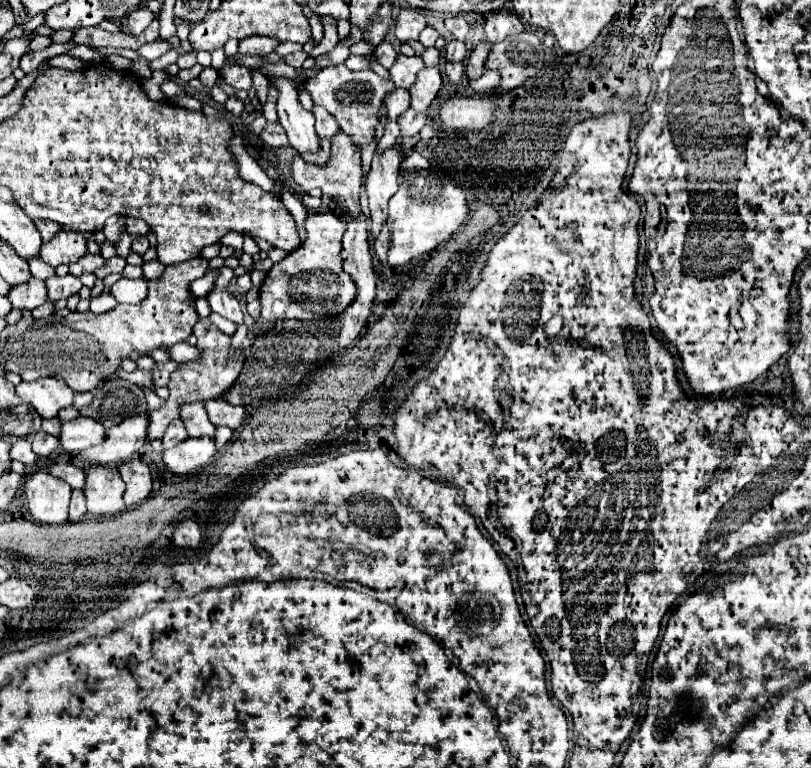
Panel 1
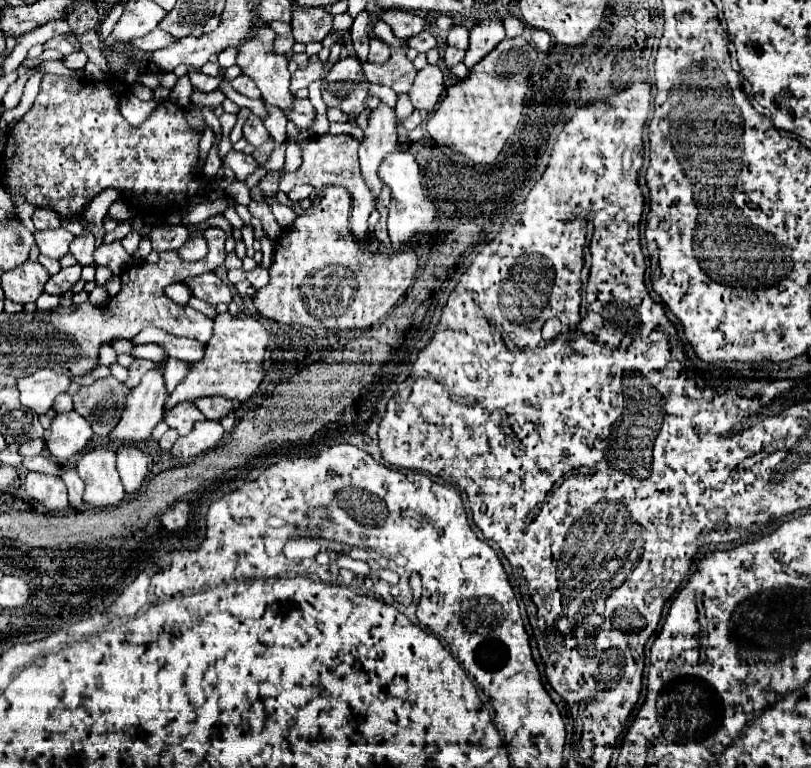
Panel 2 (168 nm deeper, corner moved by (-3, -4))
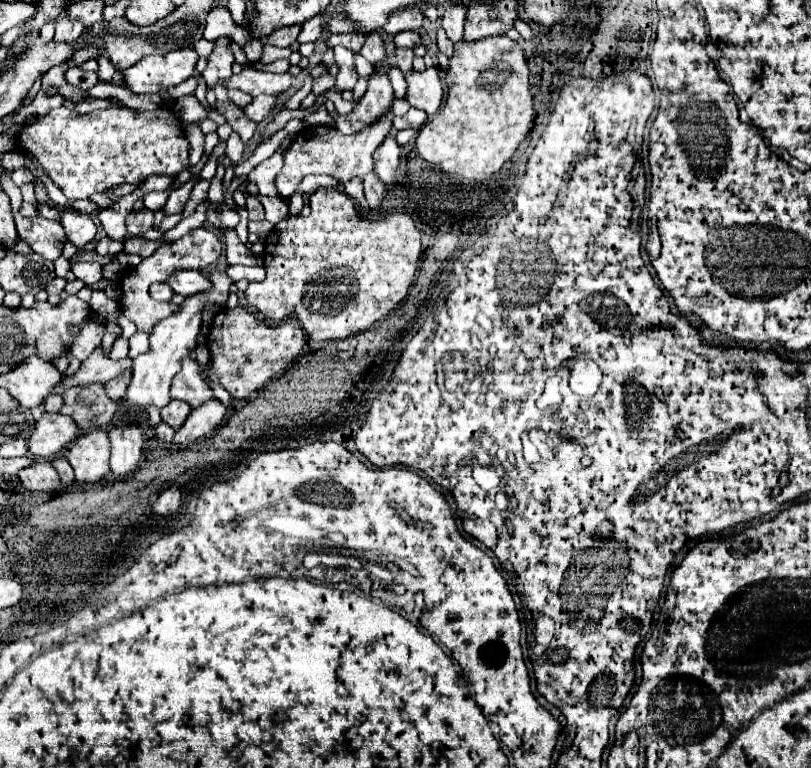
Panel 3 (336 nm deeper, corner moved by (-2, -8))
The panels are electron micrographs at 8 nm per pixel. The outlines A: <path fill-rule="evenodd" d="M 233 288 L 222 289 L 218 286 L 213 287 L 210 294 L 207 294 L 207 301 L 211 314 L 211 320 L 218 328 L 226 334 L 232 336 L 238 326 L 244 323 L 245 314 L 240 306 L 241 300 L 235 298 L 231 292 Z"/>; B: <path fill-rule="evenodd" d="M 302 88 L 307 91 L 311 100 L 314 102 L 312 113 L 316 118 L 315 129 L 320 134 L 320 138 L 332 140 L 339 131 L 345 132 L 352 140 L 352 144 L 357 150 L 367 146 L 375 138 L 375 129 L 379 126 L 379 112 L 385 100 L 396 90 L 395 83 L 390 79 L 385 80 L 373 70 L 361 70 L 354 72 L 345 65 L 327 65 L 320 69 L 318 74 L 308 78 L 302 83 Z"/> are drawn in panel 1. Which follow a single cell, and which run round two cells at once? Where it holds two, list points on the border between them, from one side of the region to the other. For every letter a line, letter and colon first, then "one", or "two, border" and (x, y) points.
A: two, border (211, 312), (219, 313), (237, 326)
B: two, border (314, 107), (319, 106), (326, 109), (336, 119), (340, 130)

